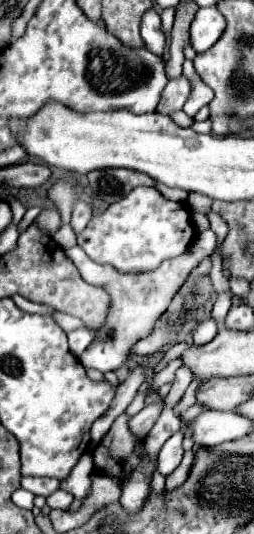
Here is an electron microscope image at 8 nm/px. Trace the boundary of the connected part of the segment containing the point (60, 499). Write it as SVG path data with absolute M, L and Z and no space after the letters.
M57 489L55 493L51 493L51 495L47 497L47 505L49 505L51 509L69 509L71 501L73 501L73 497L71 497L69 493L61 491L61 489Z

